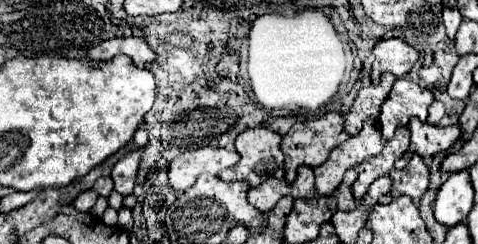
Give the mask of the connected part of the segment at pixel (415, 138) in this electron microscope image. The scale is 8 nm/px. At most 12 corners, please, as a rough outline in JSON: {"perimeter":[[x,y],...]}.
{"perimeter":[[412,119],[408,153],[434,157],[460,138],[458,125]]}

